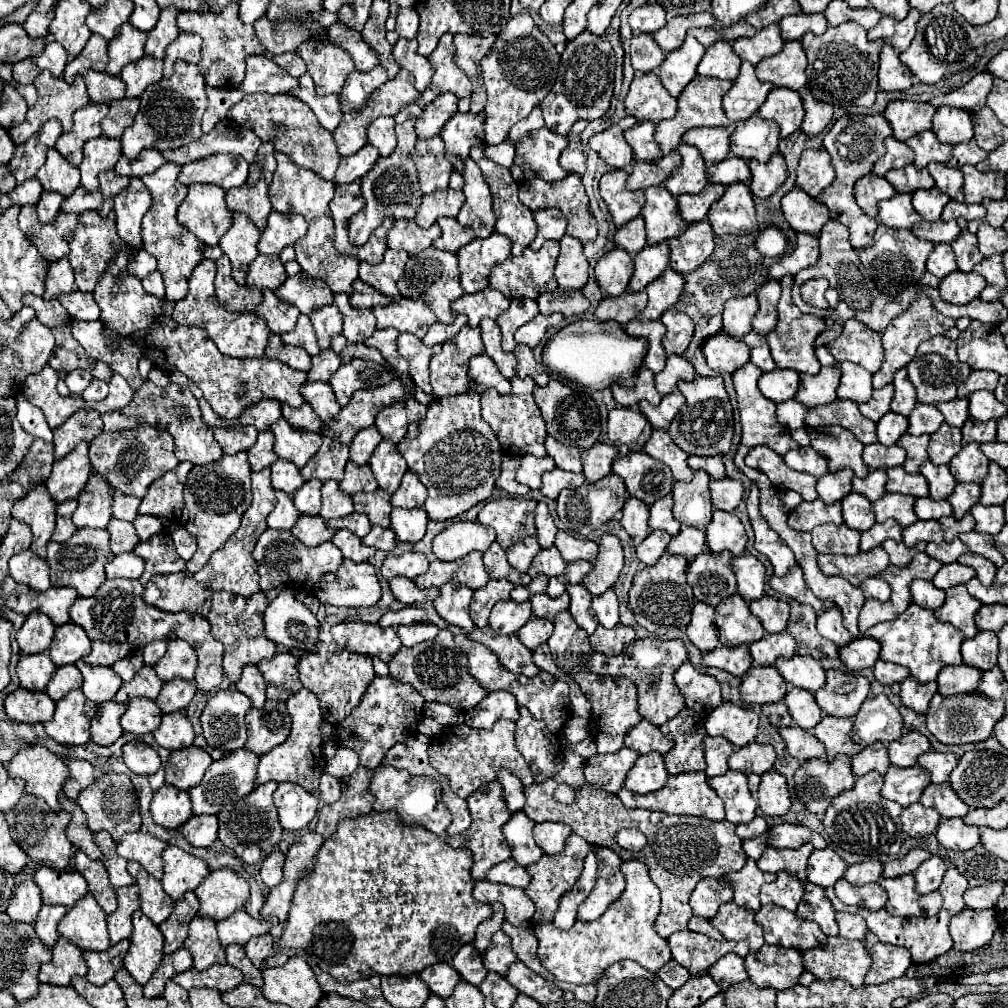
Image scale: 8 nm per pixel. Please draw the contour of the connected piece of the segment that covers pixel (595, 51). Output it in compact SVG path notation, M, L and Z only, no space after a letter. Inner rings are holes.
M582 31L576 39L568 41L560 59L558 79L540 105L546 127L558 135L568 135L570 127L578 119L594 121L602 117L610 107L614 87L614 63L614 49L604 37L592 35L590 31Z

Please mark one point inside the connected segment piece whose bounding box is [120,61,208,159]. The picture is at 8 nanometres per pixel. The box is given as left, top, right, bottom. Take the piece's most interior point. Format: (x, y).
(165, 120)

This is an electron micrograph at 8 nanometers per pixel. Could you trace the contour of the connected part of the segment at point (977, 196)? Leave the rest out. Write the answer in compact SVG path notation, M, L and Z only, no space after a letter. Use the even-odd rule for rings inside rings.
M972 165L962 167L966 203L982 203L982 199L1004 199L1006 179L1000 171L980 173Z

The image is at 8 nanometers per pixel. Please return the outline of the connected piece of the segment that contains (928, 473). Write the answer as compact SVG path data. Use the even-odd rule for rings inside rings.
M926 461L920 467L920 473L930 483L930 497L932 499L946 499L948 495L952 495L954 487L956 487L956 479L952 477L948 465L934 465L932 461Z

